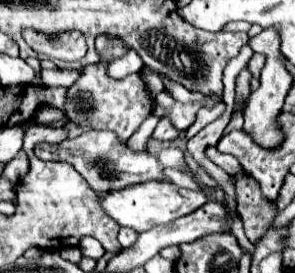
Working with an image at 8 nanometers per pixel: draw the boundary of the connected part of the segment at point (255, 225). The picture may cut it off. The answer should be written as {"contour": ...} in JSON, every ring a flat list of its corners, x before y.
{"contour":[[237,173,235,177,237,177,237,187,235,187,237,205,239,213,243,213,245,235,251,243,257,243,271,229,279,209,261,193,259,183,251,175]]}

